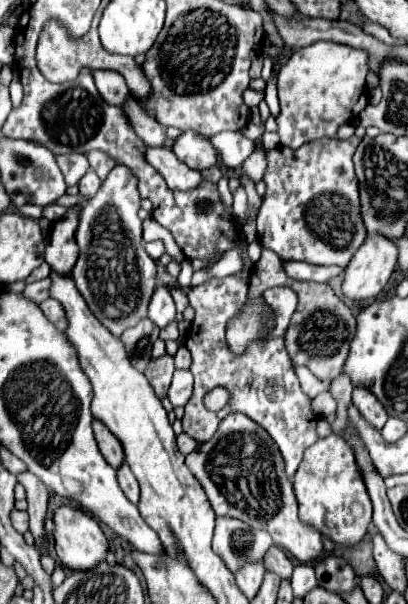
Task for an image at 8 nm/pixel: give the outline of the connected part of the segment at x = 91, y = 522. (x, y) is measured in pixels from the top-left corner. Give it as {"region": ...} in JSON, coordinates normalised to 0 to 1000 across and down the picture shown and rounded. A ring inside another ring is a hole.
{"region":[[[154,834],[130,848],[130,864],[135,864],[135,881],[130,881],[135,914],[154,937],[164,937],[174,944],[223,944],[228,937],[238,937],[238,930],[257,927],[267,901],[262,901],[262,891],[257,891],[248,871],[238,868],[238,861],[228,854],[218,854],[213,848],[194,844],[194,841]]]}

